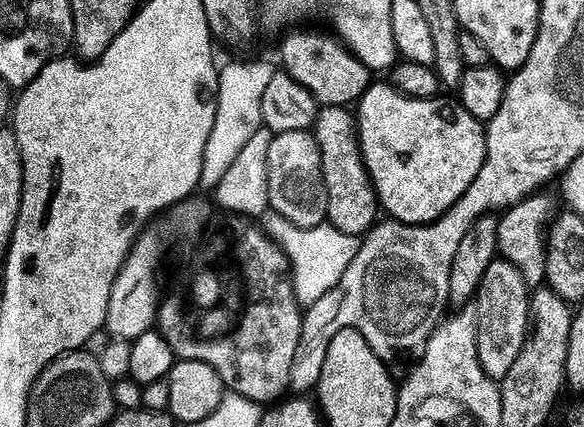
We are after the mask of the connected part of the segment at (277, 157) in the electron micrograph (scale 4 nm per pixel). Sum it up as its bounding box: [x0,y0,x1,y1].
[268,131,327,228]

